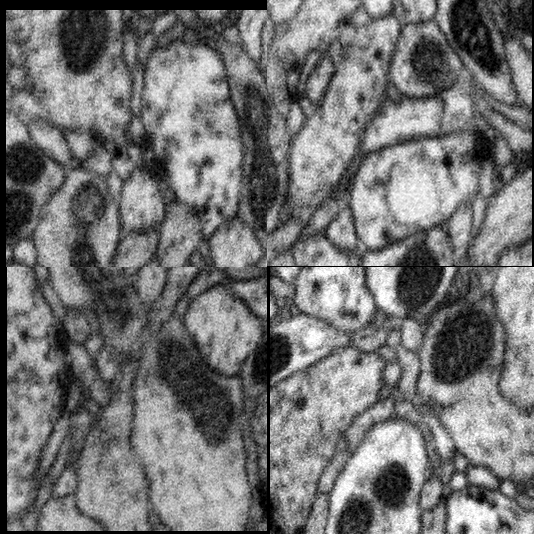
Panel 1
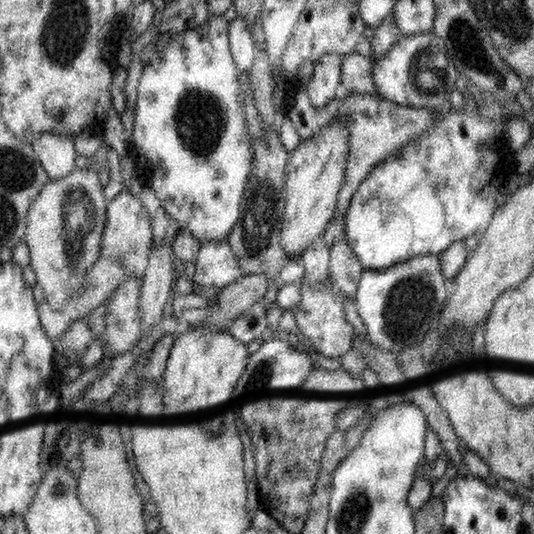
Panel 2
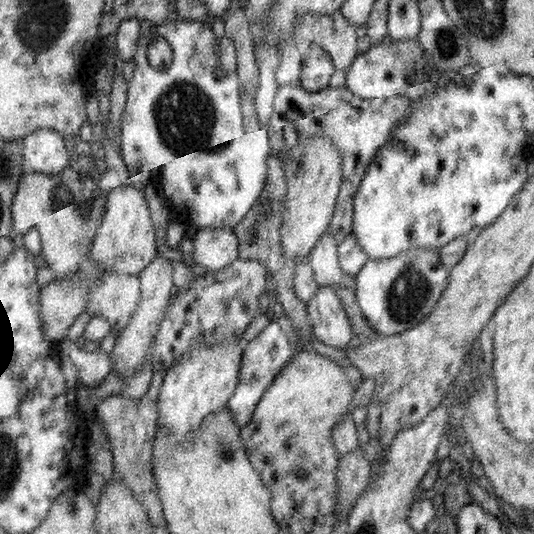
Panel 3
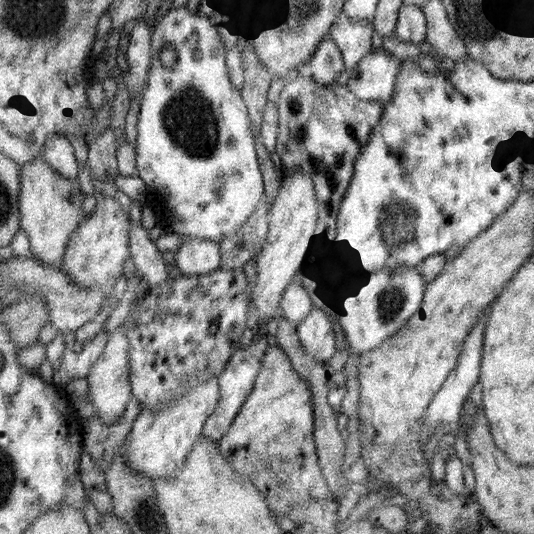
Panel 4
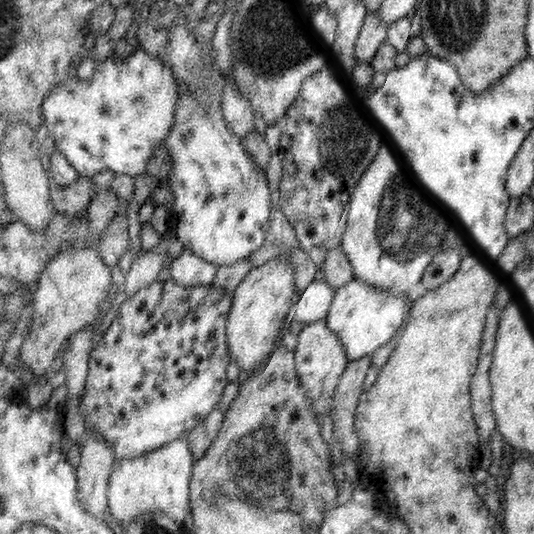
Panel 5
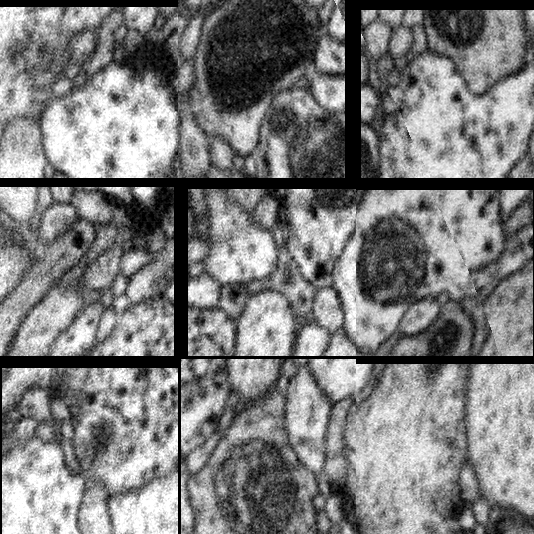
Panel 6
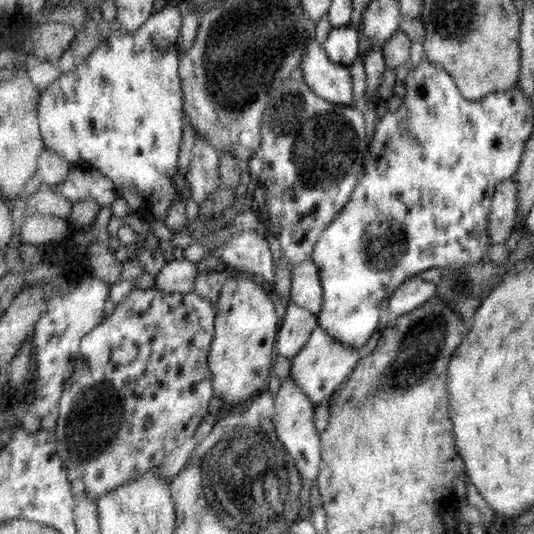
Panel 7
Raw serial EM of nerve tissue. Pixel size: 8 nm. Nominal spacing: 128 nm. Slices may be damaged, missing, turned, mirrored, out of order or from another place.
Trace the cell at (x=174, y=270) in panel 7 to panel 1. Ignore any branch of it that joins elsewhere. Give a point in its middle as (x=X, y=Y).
(x=235, y=247)

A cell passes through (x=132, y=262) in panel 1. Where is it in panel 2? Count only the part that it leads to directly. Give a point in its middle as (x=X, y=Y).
(x=107, y=274)

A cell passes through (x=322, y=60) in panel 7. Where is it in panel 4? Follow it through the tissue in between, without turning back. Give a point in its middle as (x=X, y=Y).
(x=376, y=79)

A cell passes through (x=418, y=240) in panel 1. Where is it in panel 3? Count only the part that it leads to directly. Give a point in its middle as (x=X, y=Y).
(x=396, y=295)

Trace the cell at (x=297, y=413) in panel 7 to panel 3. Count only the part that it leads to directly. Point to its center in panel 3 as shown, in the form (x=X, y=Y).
(x=331, y=325)

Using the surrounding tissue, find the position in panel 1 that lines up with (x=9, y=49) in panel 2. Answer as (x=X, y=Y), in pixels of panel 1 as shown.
(x=14, y=51)

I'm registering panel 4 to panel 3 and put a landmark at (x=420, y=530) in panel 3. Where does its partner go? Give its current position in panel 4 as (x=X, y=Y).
(x=409, y=533)

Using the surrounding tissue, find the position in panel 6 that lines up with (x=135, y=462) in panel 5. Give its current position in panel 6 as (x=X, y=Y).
(x=142, y=478)

